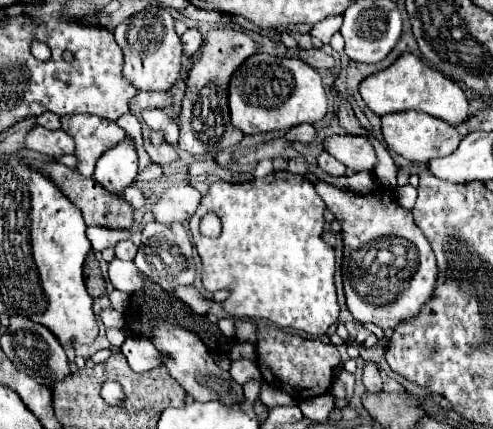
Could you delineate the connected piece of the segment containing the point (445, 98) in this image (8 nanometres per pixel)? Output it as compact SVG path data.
M410 52L402 54L386 70L368 76L360 84L360 96L366 102L366 106L378 116L384 116L386 112L422 110L434 118L448 122L450 126L458 126L458 124L466 122L468 120L468 108L470 108L464 90L456 82L450 82L450 78L446 78L438 70L430 68L426 62L412 56Z

